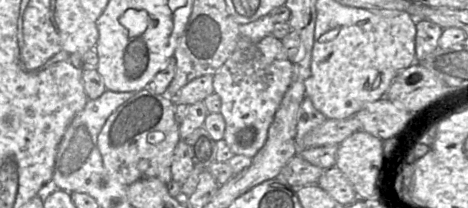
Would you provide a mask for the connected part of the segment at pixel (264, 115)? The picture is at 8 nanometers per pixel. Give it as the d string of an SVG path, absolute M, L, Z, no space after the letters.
M272 35L265 36L247 47L237 48L213 77L213 89L220 97L220 114L225 121L223 139L235 155L253 158L267 139L268 128L290 83L292 62L287 58L281 40Z

